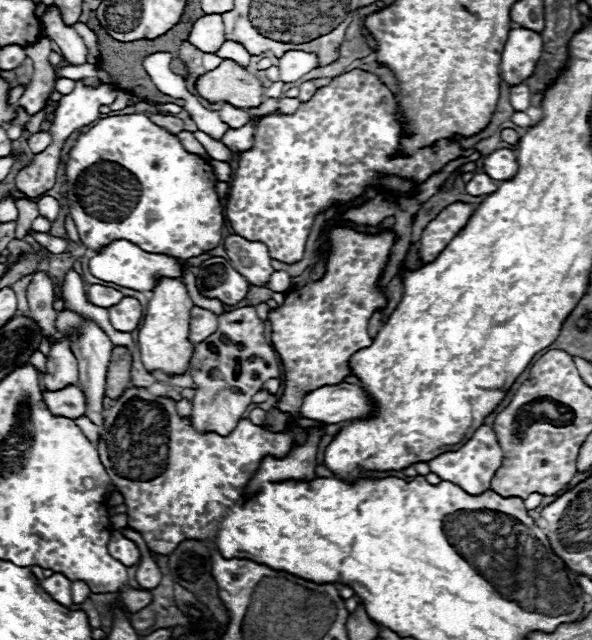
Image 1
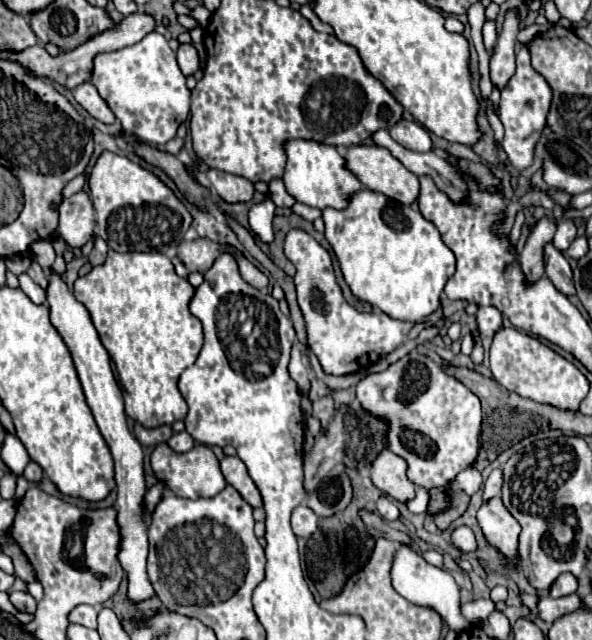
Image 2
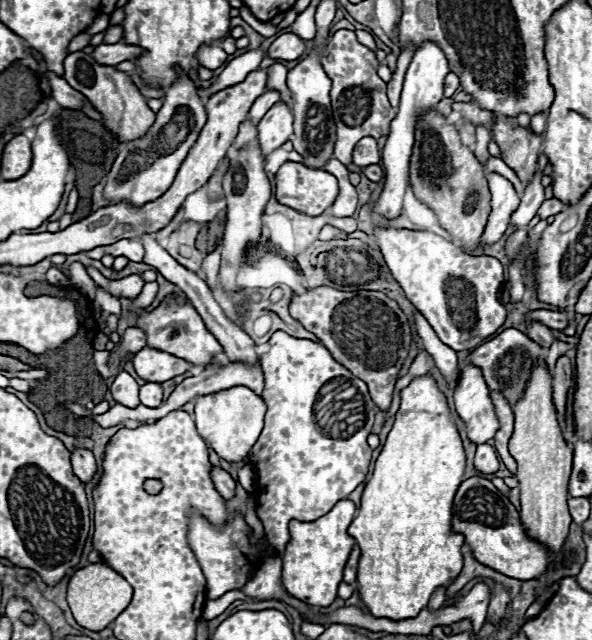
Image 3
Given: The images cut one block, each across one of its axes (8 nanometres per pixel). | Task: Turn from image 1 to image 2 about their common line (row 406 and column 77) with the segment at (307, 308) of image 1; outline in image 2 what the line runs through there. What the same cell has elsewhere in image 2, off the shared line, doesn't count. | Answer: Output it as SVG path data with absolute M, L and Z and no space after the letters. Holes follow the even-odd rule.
M110 250L104 264L94 266L88 276L78 278L74 284L74 296L78 302L82 302L88 308L94 328L98 330L100 342L110 354L112 368L114 372L118 372L118 380L120 380L124 404L126 404L126 414L146 428L174 424L176 420L184 420L188 412L188 406L176 382L182 370L196 360L204 340L200 320L188 310L194 292L196 288L174 272L170 258L164 256L162 252L120 254Z

